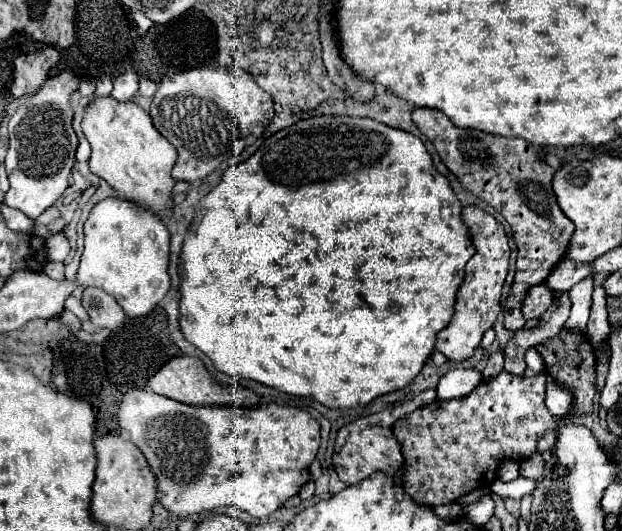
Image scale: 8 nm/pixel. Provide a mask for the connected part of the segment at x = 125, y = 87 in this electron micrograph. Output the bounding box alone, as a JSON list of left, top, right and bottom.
[111,70,139,102]

